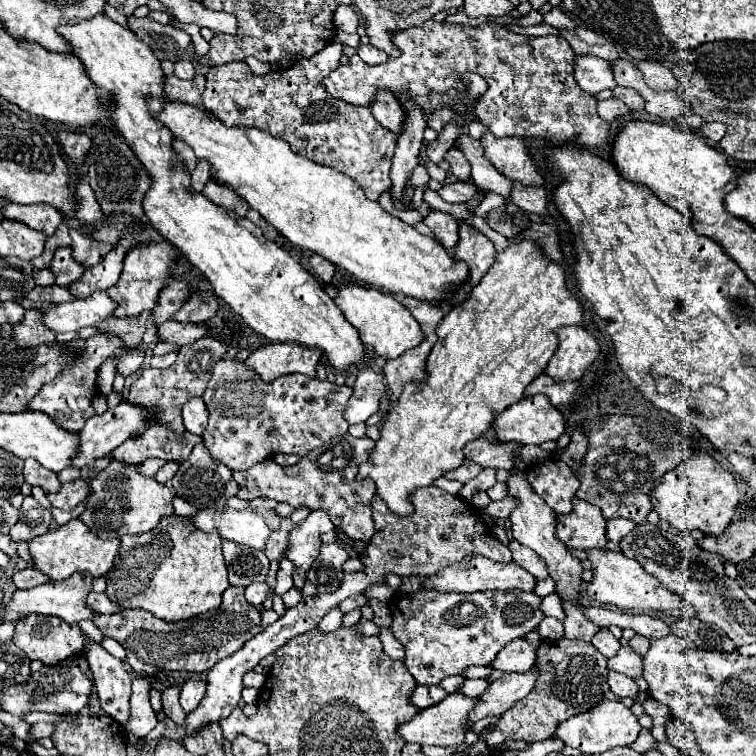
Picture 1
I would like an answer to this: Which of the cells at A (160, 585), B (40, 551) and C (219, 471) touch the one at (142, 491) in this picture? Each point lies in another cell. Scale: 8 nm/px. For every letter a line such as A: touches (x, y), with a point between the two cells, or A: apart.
A: touches (149, 530)
B: touches (95, 531)
C: touches (173, 489)

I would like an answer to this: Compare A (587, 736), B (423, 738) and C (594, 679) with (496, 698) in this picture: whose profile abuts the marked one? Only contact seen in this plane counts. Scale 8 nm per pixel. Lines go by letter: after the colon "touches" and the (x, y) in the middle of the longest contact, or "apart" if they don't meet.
A: apart
B: touches (473, 710)
C: touches (527, 694)

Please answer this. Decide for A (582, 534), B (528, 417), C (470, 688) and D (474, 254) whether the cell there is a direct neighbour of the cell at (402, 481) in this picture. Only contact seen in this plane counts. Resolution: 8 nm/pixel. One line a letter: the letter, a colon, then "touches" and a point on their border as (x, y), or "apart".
A: apart
B: touches (502, 410)
C: apart
D: touches (485, 272)

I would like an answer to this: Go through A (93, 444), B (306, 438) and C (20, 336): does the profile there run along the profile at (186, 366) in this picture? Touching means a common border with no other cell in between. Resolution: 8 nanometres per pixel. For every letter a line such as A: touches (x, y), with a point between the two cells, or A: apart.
A: touches (147, 407)
B: touches (211, 376)
C: apart

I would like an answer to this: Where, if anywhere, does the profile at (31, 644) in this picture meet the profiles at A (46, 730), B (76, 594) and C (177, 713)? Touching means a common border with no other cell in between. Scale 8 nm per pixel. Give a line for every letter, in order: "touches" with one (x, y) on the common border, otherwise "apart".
A: apart
B: touches (50, 614)
C: apart

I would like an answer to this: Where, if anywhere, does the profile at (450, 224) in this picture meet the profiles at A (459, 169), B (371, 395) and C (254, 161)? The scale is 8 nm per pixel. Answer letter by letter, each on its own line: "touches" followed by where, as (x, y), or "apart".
A: apart
B: apart
C: touches (444, 246)

